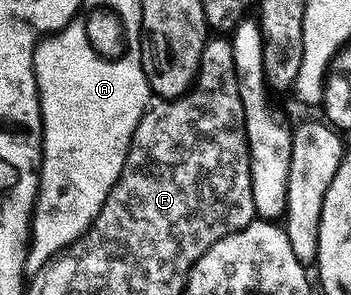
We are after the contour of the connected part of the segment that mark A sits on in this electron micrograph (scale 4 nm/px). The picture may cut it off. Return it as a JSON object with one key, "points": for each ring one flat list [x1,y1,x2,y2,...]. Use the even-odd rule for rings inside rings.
{"points":[[79,18,72,20,55,36,45,36,40,41,32,59,32,69,36,71,44,141,38,169,40,185,32,208,32,230,24,263,24,271,28,274,42,270,42,266,55,260,87,232,122,174,134,130,150,103,146,65,136,64,136,52,132,52,124,64,104,64,104,60,96,60,92,48,88,48,88,40,84,40,84,28,80,28]]}

